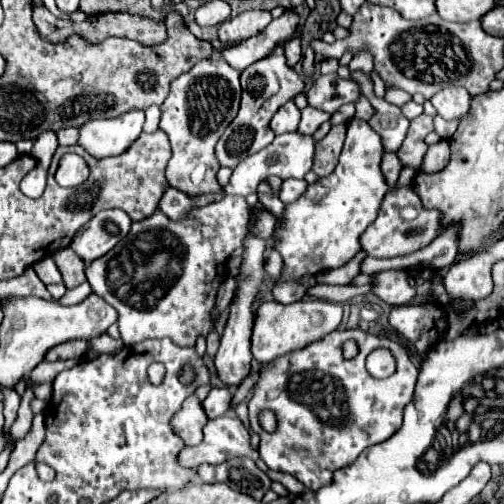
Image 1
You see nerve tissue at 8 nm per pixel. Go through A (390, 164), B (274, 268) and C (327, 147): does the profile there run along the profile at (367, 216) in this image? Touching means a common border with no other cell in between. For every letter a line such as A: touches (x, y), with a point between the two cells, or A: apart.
A: touches (382, 171)
B: touches (282, 261)
C: touches (339, 155)

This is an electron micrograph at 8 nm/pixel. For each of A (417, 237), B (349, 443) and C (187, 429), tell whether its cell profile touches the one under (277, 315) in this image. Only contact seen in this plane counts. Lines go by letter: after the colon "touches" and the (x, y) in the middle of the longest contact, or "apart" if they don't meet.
A: apart
B: touches (297, 349)
C: apart

